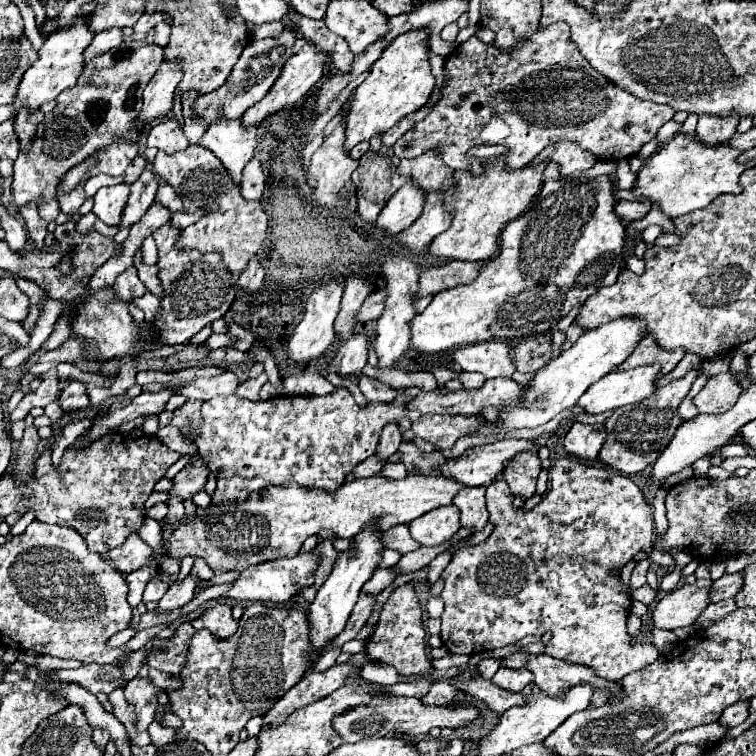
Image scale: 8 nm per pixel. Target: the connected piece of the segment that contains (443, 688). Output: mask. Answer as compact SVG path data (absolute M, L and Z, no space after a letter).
M440 680L440 682L434 682L432 684L430 692L422 698L422 702L428 704L428 706L446 706L446 704L454 702L456 696L458 696L456 688L452 688L448 682Z

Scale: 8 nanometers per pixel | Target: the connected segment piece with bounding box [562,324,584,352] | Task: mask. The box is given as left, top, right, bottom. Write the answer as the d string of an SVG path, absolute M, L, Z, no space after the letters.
M570 324L570 328L566 330L566 340L564 340L564 344L562 344L562 352L568 350L568 348L570 348L582 334L584 334L584 328L582 328L582 326L578 326L578 324Z

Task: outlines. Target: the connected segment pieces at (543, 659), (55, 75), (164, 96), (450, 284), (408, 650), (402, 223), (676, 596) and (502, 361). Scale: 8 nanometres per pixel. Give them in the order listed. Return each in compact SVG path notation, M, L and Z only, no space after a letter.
M530 654L526 668L534 674L534 682L540 690L546 694L556 696L558 692L566 692L572 684L590 682L594 690L606 688L612 692L610 702L614 702L622 694L622 686L614 680L604 680L594 674L594 670L588 670L588 666L574 666L564 660L556 660L548 654Z
M84 4L78 10L78 18L72 26L60 28L46 38L46 42L38 50L40 58L24 72L22 84L18 88L18 96L14 100L16 108L20 108L22 102L26 100L28 106L34 110L40 104L44 104L46 100L54 100L62 90L72 88L76 84L78 76L84 70L84 50L92 44L92 38L94 38L94 32L88 30L88 18L94 14L94 10L96 10L96 4Z
M164 60L144 90L144 108L140 112L140 122L152 122L156 116L172 110L174 90L180 80L180 64Z
M454 260L440 268L430 268L420 274L420 292L418 298L428 294L438 294L440 290L454 288L460 284L468 284L478 276L480 264L476 262L460 262Z
M404 584L390 594L388 602L382 606L376 632L372 634L366 652L372 660L394 666L402 676L406 676L406 682L412 682L414 674L432 668L426 658L426 632L422 624L422 608L418 604L412 584Z
M408 180L386 202L376 224L388 234L398 234L406 230L420 216L420 210L424 208L424 198L424 190L420 190L420 186L414 180Z
M702 562L696 570L696 582L684 584L674 592L666 594L654 610L654 624L662 630L676 630L690 626L710 604L710 564Z
M488 340L454 350L454 362L464 372L480 372L486 378L512 378L516 366L510 358L510 346L502 340Z

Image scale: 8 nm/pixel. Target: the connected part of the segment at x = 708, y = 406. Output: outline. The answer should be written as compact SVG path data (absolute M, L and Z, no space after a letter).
M732 374L712 376L704 390L694 396L694 404L696 408L702 406L702 414L720 414L732 408L732 402L740 396L740 384L730 376Z

